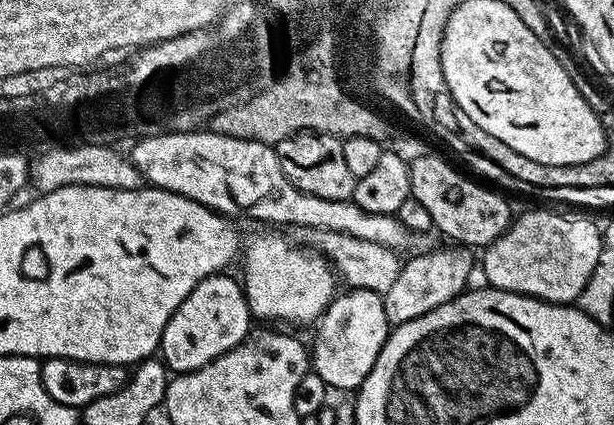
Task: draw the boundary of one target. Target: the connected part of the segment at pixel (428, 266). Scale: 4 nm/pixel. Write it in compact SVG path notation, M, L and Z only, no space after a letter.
M446 245L435 251L426 251L415 259L405 260L396 281L392 281L392 289L382 295L384 313L391 325L407 323L440 305L454 299L467 290L466 282L470 279L470 270L475 270L476 259L471 248L461 245Z

